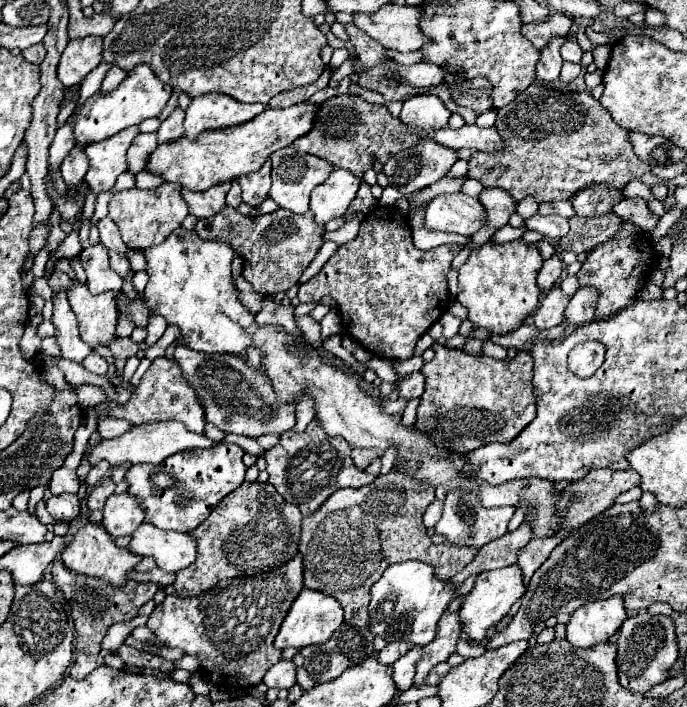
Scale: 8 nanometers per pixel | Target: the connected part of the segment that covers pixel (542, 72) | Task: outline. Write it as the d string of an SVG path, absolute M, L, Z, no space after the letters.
M554 36L554 38L544 46L544 50L540 50L542 56L540 56L540 62L538 62L538 66L536 66L536 78L538 78L540 82L550 84L550 82L558 80L560 68L562 68L562 64L564 64L564 60L562 60L562 56L560 56L560 46L562 46L564 42L568 42L568 40L572 40L572 38L570 38L570 36Z

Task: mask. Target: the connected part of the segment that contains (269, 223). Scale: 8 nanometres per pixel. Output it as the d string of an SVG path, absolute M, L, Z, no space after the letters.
M226 206L218 214L198 220L194 232L202 240L224 240L234 250L238 250L244 260L244 278L254 286L258 294L276 294L292 288L308 264L316 258L324 242L324 226L314 222L312 212L300 216L282 208L272 214L252 218Z

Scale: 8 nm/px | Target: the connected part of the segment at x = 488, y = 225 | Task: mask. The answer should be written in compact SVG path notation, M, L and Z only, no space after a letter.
M486 188L486 190L478 196L478 200L484 204L486 222L484 222L484 226L472 236L472 242L466 244L464 250L454 258L454 262L452 262L454 268L458 268L458 264L462 264L462 260L468 258L470 250L482 246L484 242L488 242L488 238L492 238L494 230L502 228L502 226L508 222L508 218L510 218L510 214L514 212L514 208L516 208L516 202L514 202L510 196L506 196L506 192L500 190L500 188Z

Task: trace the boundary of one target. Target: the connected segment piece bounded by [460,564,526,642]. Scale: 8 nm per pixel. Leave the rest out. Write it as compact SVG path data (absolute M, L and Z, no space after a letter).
M518 564L514 566L506 566L506 568L498 568L498 570L488 570L488 572L482 572L478 578L476 578L476 586L474 590L466 596L462 608L460 608L460 618L464 622L464 632L480 642L484 640L484 634L490 626L496 626L504 616L506 612L512 608L512 604L516 600L522 598L526 590L526 584L524 584L524 574L520 570Z

